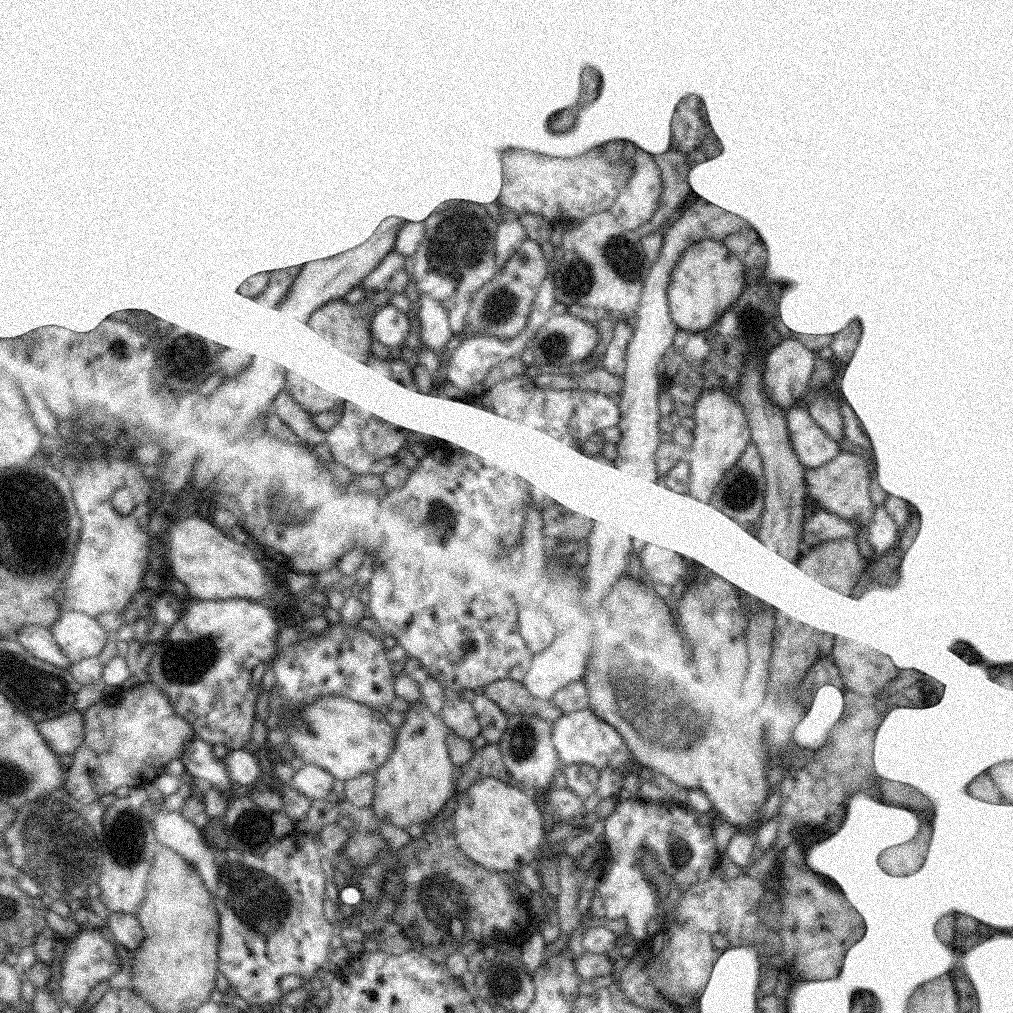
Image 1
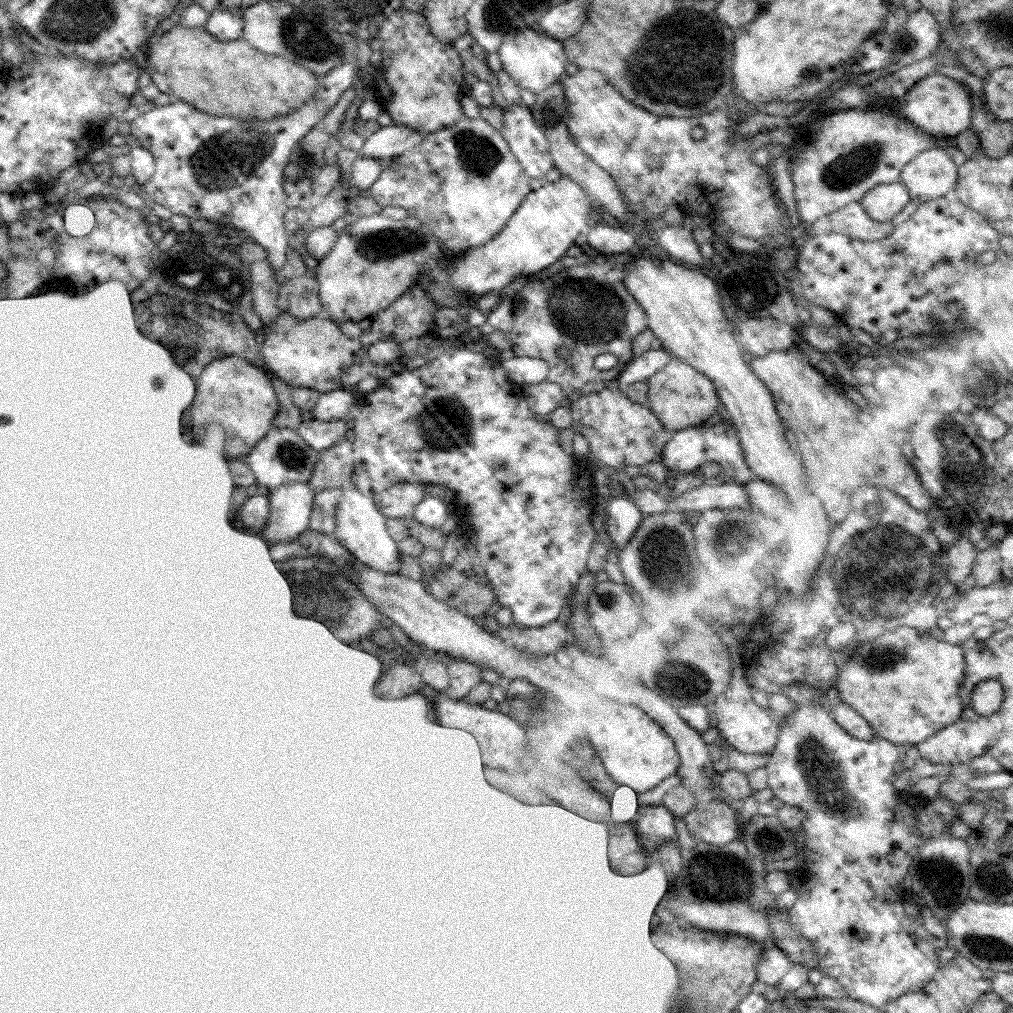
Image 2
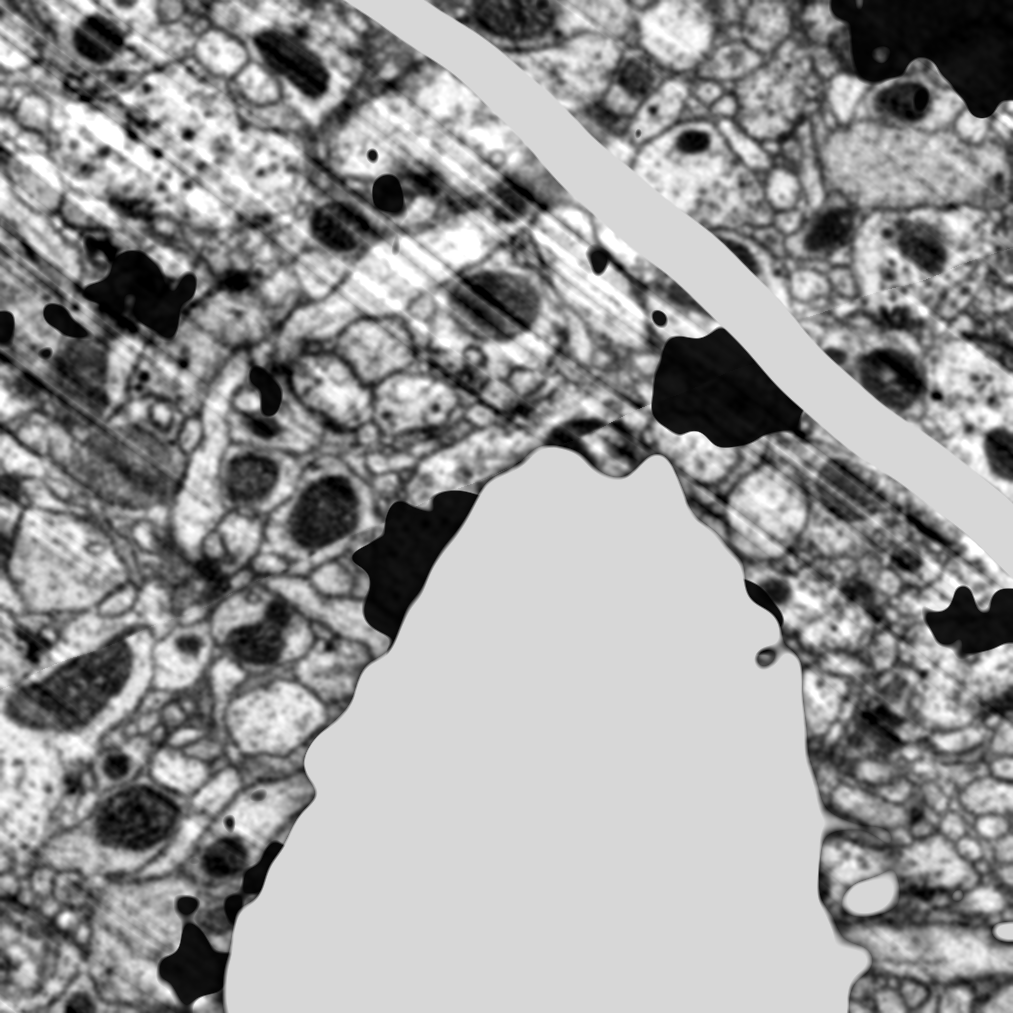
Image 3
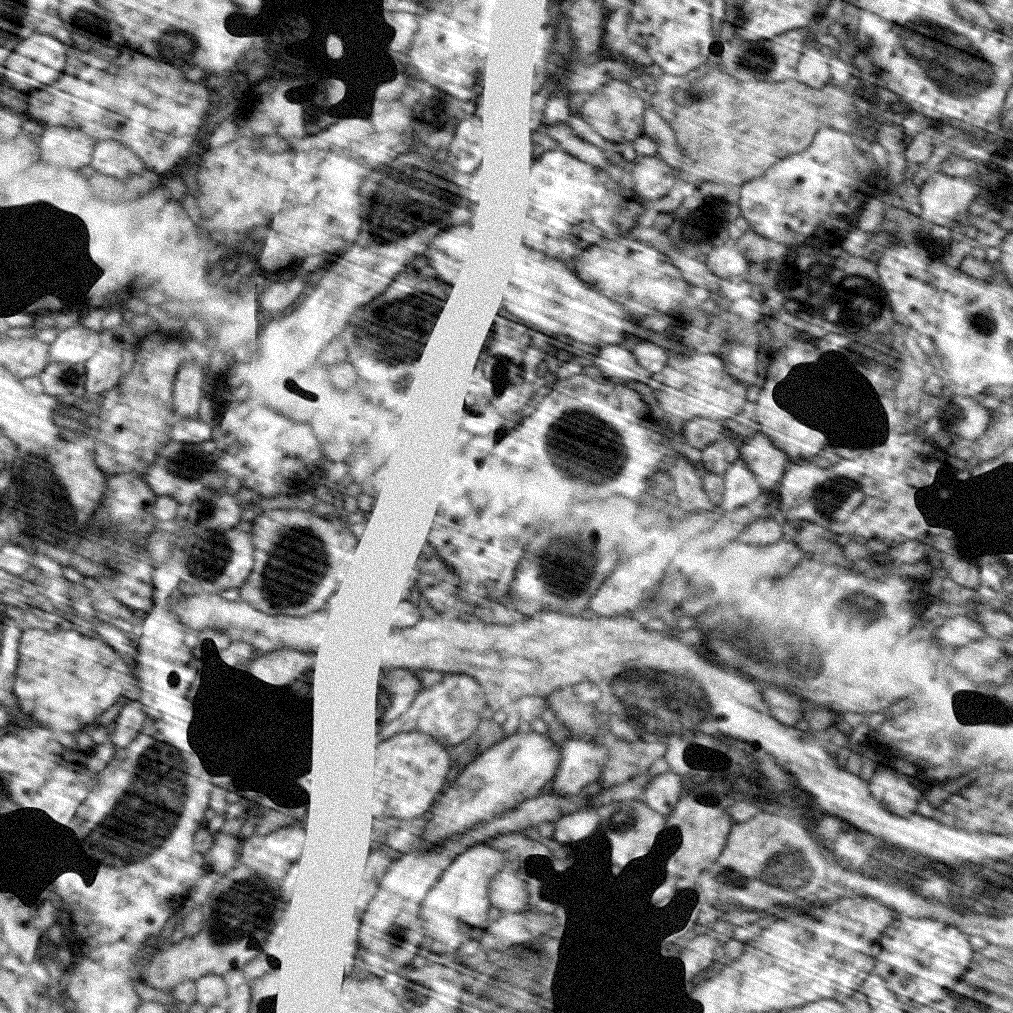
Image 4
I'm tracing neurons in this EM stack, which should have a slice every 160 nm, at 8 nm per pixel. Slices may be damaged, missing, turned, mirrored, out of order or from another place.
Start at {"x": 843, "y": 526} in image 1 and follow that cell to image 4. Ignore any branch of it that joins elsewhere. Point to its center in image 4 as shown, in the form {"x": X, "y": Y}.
{"x": 663, "y": 793}

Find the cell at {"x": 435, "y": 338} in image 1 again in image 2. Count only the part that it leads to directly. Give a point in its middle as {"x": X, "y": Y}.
{"x": 726, "y": 496}

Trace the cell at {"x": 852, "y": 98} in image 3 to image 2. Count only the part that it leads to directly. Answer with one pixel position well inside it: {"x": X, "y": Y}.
{"x": 231, "y": 173}

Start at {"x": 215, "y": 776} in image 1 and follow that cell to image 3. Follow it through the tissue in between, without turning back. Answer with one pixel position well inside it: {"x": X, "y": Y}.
{"x": 748, "y": 151}

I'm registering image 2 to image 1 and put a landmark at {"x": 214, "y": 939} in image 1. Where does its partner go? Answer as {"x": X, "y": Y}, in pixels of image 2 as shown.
{"x": 204, "y": 102}

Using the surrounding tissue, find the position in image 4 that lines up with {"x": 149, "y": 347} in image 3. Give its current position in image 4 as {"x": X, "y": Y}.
{"x": 93, "y": 428}

